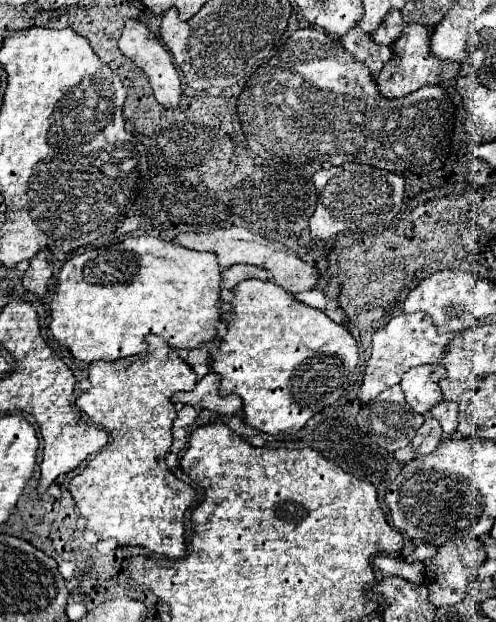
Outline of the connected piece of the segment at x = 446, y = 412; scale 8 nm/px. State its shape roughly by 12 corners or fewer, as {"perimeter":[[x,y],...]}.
{"perimeter":[[441,401],[429,411],[445,433],[457,431],[457,403]]}

